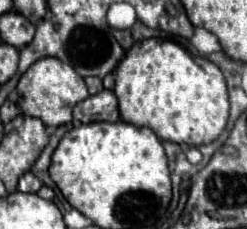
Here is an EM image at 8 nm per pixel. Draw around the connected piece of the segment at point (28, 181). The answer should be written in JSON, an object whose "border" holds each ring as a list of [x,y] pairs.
{"border":[[[26,171],[20,179],[18,179],[18,191],[22,191],[22,193],[38,193],[38,189],[42,187],[42,181],[36,177],[36,175],[32,175],[30,171]]]}

